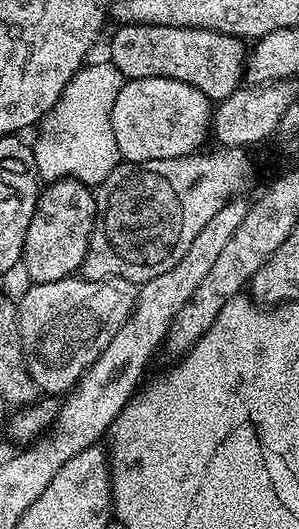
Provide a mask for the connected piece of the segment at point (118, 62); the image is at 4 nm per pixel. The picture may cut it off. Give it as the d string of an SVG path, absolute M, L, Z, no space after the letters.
M121 25L112 38L110 61L117 66L125 80L162 76L182 80L209 100L223 100L241 89L246 74L246 46L229 34L213 30L195 30L185 26Z

